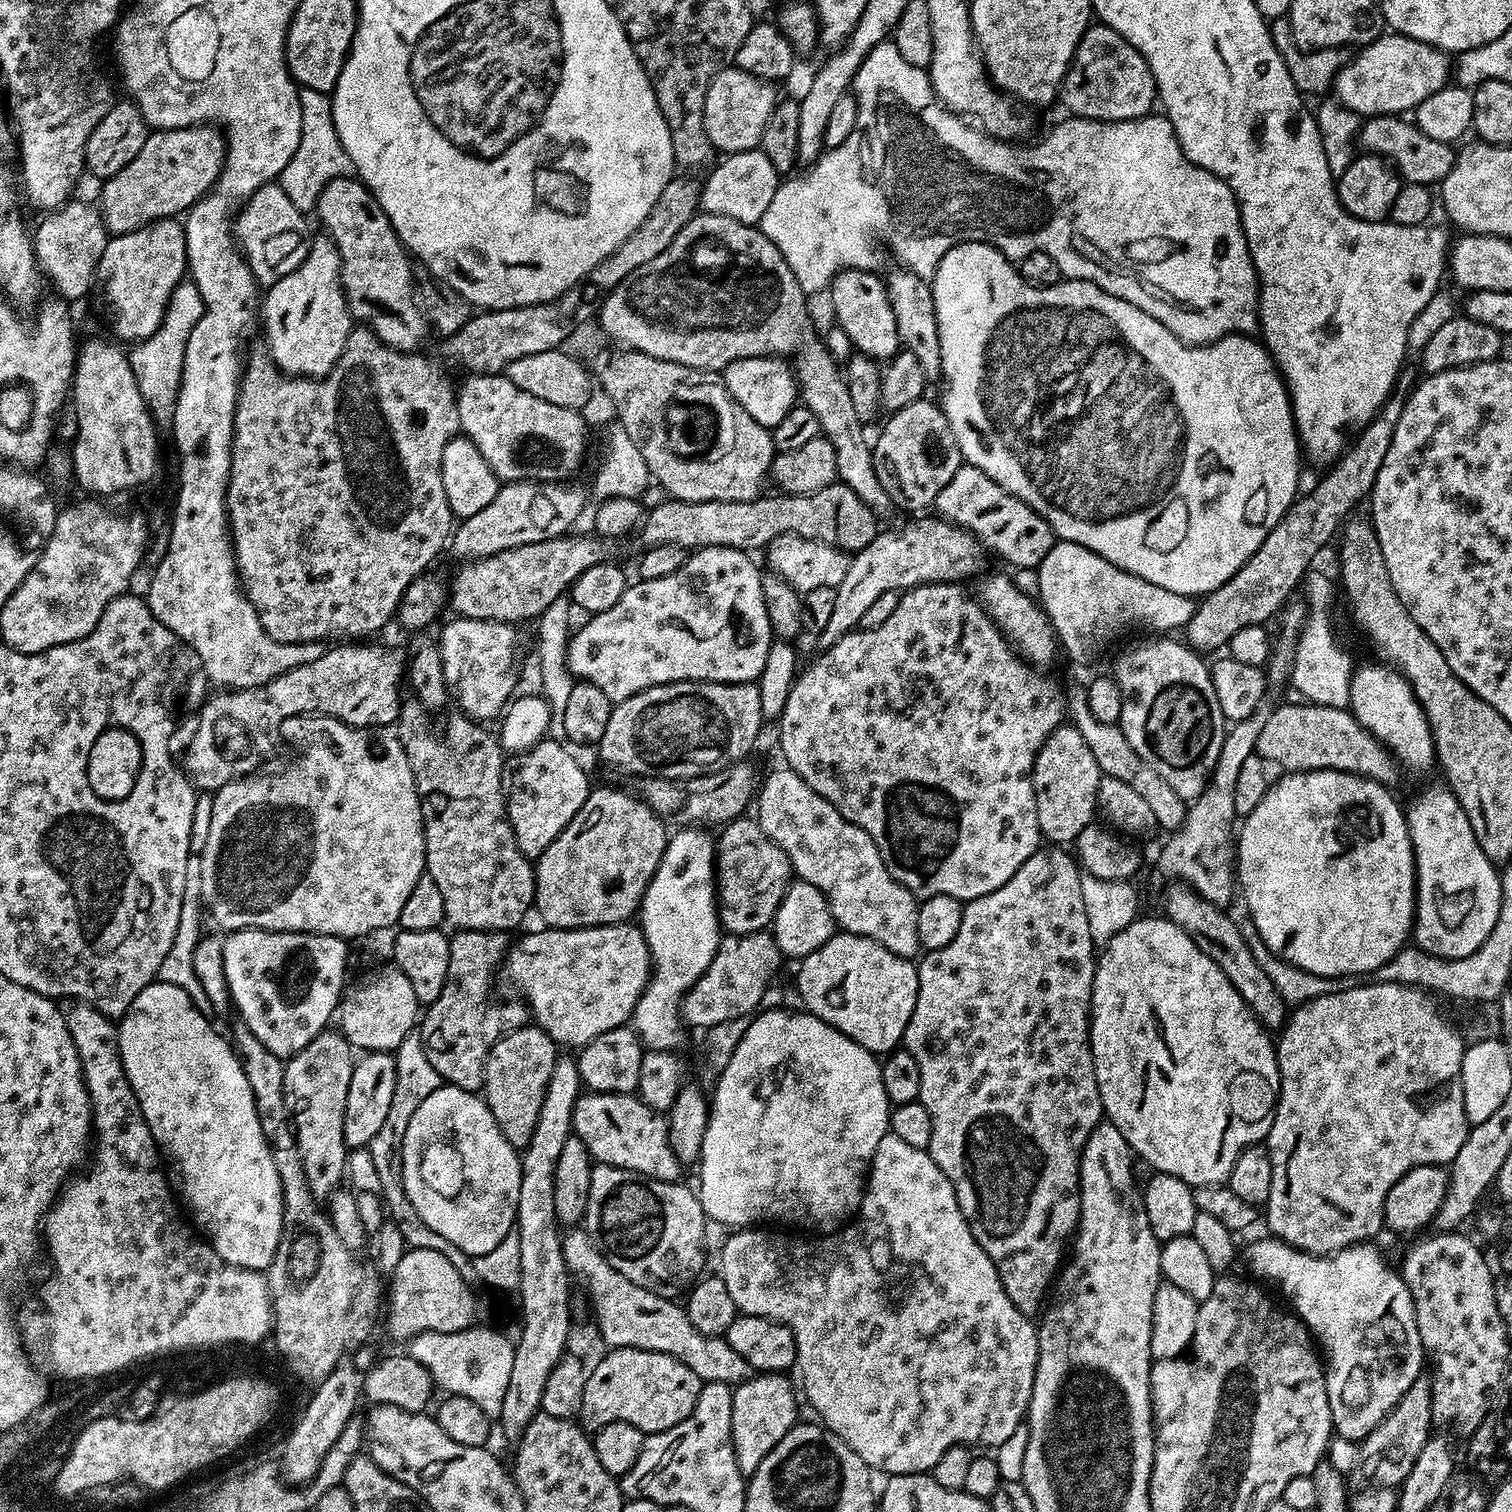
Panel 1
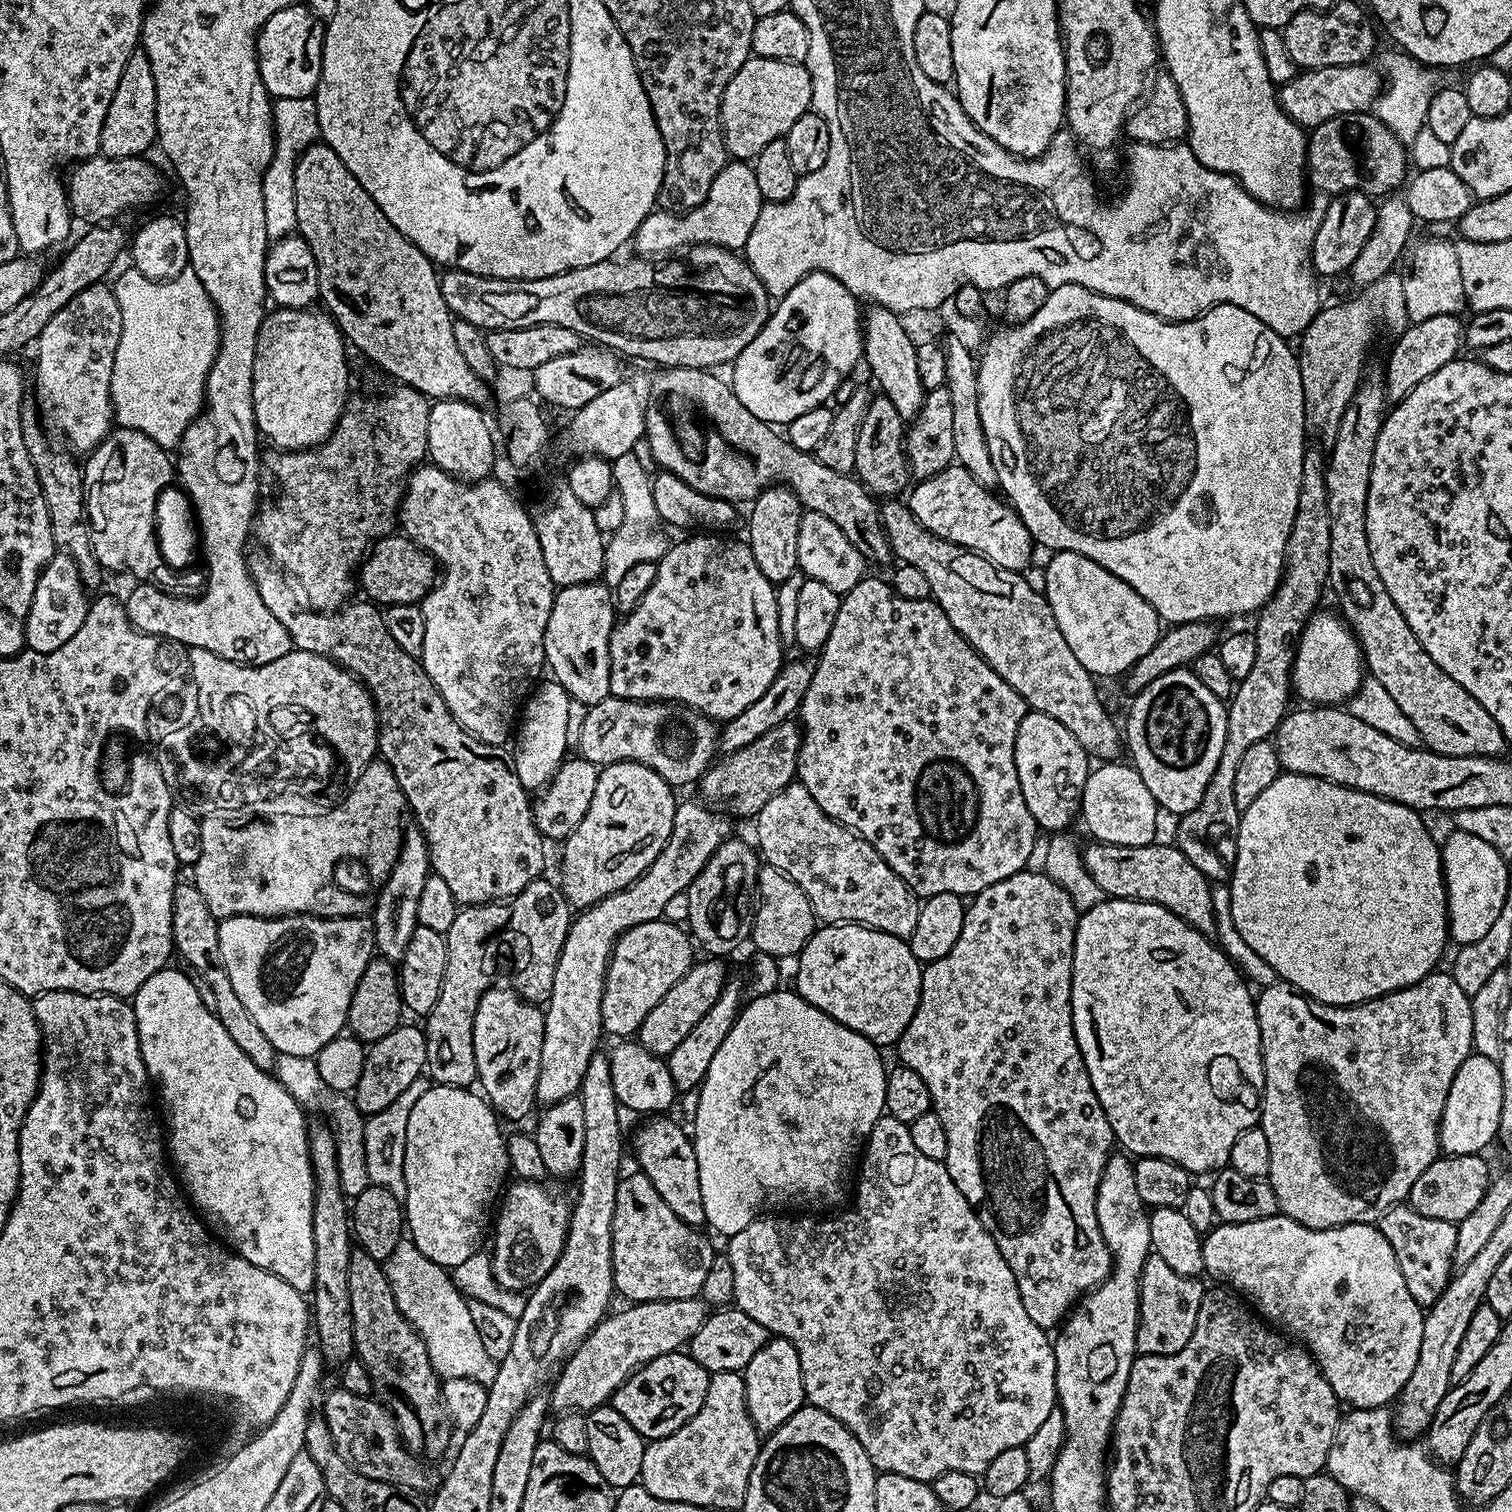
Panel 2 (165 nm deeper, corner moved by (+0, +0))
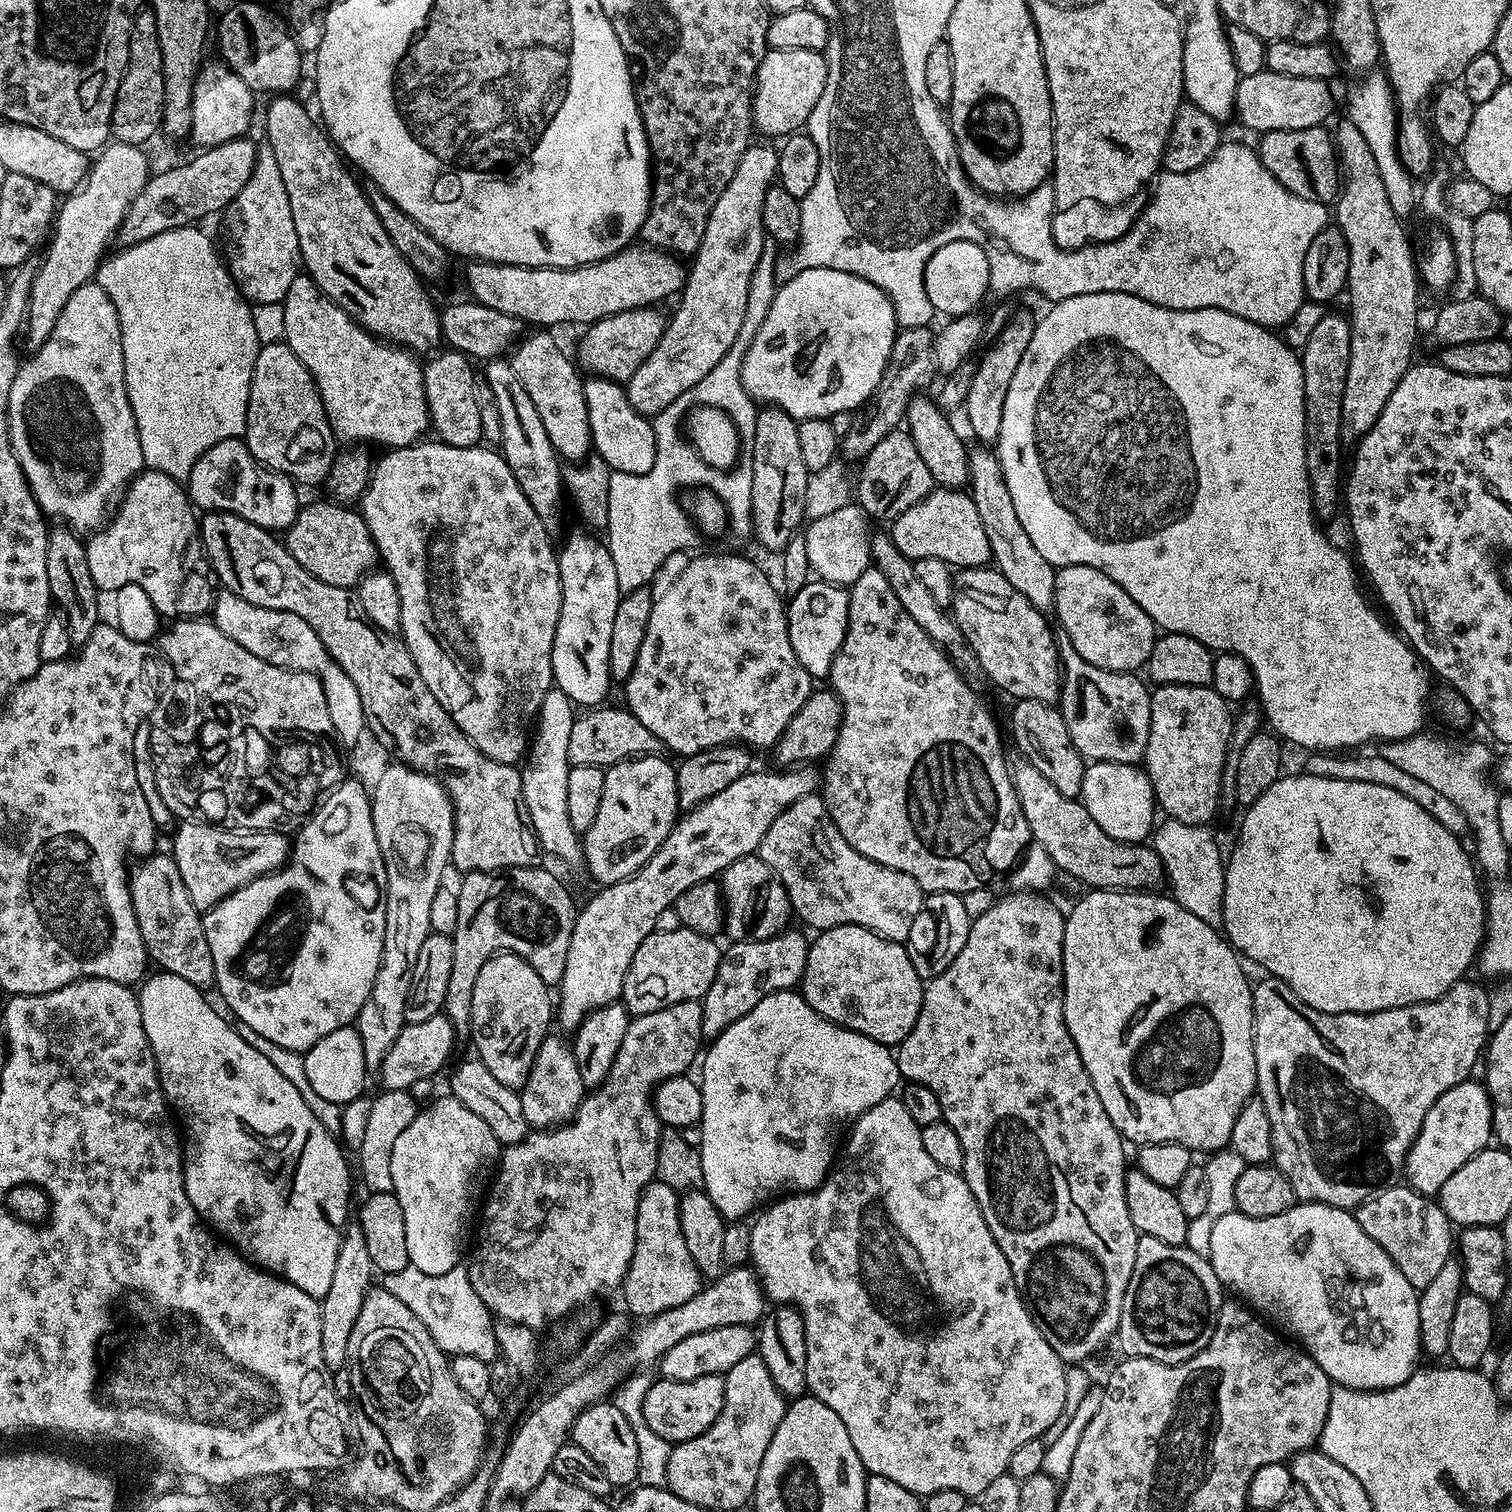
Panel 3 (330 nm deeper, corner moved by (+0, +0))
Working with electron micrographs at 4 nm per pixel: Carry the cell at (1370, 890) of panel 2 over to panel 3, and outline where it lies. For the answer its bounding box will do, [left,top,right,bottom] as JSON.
[1222,774,1485,1012]

